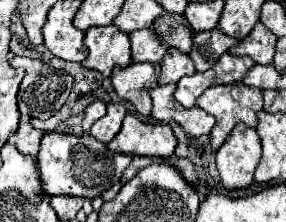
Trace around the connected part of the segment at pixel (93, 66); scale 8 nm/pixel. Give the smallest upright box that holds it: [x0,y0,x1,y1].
[83,24,131,78]

